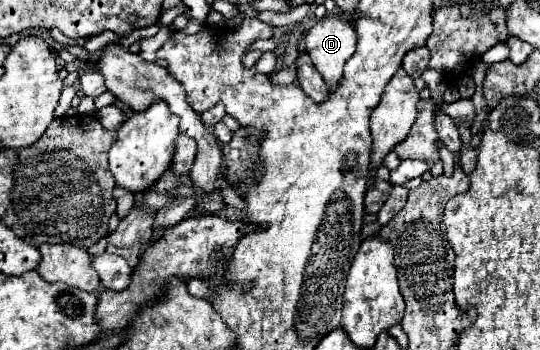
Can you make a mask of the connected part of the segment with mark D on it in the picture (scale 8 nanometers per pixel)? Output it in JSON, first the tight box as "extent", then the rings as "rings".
{"extent":[306,16,356,88],"rings":[[[338,16],[324,18],[306,32],[308,54],[330,88],[342,80],[344,64],[356,52],[356,40],[354,28]]]}

